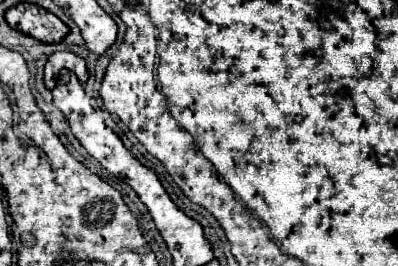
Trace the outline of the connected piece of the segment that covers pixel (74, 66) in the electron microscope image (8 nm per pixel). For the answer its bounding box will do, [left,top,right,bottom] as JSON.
[44,52,88,90]

